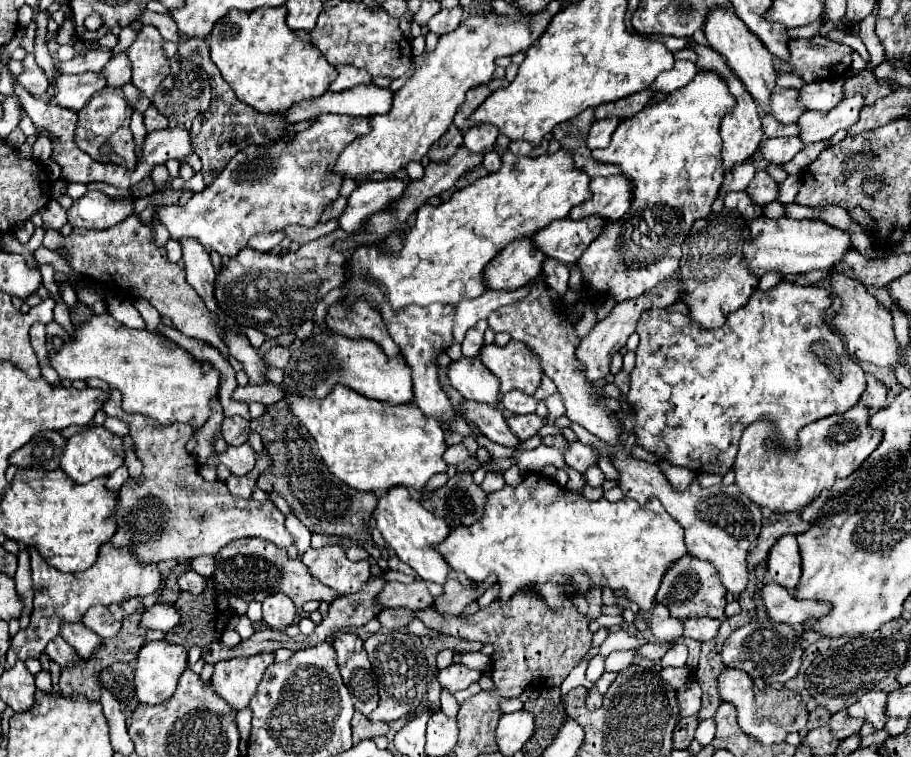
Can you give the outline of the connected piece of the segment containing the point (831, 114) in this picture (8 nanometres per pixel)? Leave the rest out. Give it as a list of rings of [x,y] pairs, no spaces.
[[[856,95],[856,97],[840,101],[834,109],[830,109],[826,113],[806,111],[796,121],[796,125],[800,129],[798,137],[802,139],[804,145],[826,141],[836,131],[848,129],[850,125],[854,125],[858,121],[858,113],[862,107],[864,107],[864,99]]]

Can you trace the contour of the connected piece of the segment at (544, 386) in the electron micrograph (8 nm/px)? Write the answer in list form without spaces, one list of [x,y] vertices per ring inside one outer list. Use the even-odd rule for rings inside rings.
[[[544,375],[544,377],[542,377],[542,383],[540,383],[540,387],[538,387],[538,391],[534,393],[534,397],[542,401],[542,399],[550,397],[554,391],[556,391],[556,385],[554,385],[554,383]]]

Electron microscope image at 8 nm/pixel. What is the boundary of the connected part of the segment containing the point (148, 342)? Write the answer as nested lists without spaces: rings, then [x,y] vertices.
[[[110,313],[92,315],[84,323],[74,323],[74,335],[66,337],[60,349],[54,349],[52,353],[48,353],[48,359],[50,359],[50,365],[56,369],[56,373],[60,375],[60,379],[70,379],[70,381],[84,379],[86,381],[90,377],[98,377],[122,393],[122,409],[124,411],[152,417],[162,425],[180,421],[180,423],[192,425],[194,429],[200,429],[206,423],[206,419],[210,417],[208,401],[212,397],[216,397],[216,393],[218,393],[218,375],[220,373],[216,369],[212,369],[210,373],[204,375],[200,369],[200,363],[192,363],[186,349],[178,347],[176,343],[172,343],[168,339],[160,339],[160,337],[148,333],[146,329],[140,331],[140,329],[124,327]]]

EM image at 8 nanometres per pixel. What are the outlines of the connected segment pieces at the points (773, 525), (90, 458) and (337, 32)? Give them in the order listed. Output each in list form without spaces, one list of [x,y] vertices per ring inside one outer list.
[[[794,511],[794,513],[772,513],[770,517],[766,517],[762,521],[762,531],[760,531],[760,537],[758,537],[758,543],[756,547],[748,553],[748,567],[754,569],[756,565],[760,565],[766,557],[768,557],[768,551],[772,549],[772,545],[786,533],[802,533],[810,529],[810,525],[806,525],[802,519],[800,519],[800,513]]]
[[[92,425],[92,427],[86,427],[82,433],[76,433],[74,437],[68,439],[66,453],[62,455],[60,467],[74,483],[88,483],[92,479],[108,477],[118,467],[122,467],[122,463],[124,463],[122,439],[104,427]]]
[[[342,1],[320,13],[316,27],[310,31],[314,45],[322,51],[330,65],[352,65],[366,69],[372,77],[402,77],[412,63],[412,47],[400,31],[398,21],[384,9],[368,9],[362,3]]]

